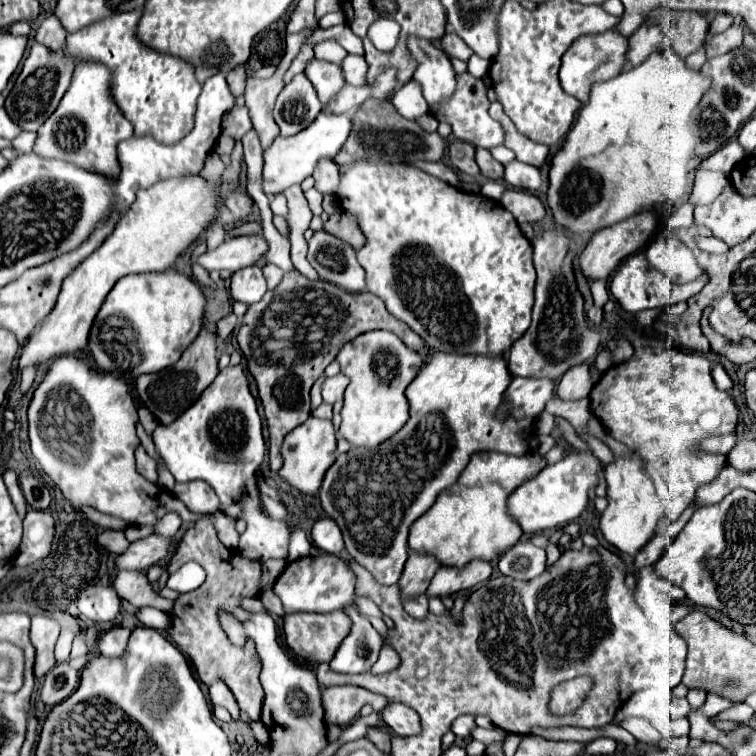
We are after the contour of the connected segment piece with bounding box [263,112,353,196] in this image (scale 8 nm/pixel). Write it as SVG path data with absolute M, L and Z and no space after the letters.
M321 112L315 118L315 122L311 126L307 126L303 132L299 132L291 138L279 136L271 144L271 148L267 152L263 152L263 156L265 156L265 166L263 166L263 188L265 188L265 192L269 196L275 196L293 184L301 184L307 176L313 174L313 170L321 158L333 160L339 154L339 150L345 146L347 138L351 136L351 130L353 130L351 114Z

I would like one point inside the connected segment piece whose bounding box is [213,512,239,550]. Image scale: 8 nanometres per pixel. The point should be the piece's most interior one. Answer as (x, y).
(226, 528)

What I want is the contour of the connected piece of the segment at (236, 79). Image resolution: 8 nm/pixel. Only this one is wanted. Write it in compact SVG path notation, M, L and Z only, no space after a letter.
M243 64L227 74L227 84L229 84L233 96L241 96L245 92L245 80L247 80L247 74L245 74L245 66Z

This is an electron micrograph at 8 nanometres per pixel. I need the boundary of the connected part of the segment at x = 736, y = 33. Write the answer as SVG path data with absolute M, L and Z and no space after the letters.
M735 24L735 26L727 28L727 30L721 32L721 34L709 36L709 38L705 40L707 58L721 56L721 54L727 54L727 52L743 46L743 34L745 34L745 30L743 30L739 24Z

